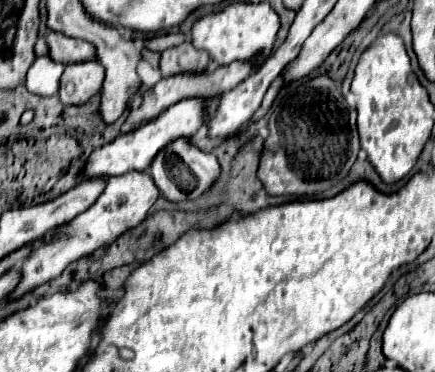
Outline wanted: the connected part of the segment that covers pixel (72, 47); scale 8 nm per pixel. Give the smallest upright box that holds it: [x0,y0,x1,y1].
[47,31,95,65]

